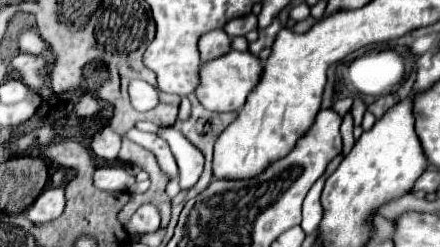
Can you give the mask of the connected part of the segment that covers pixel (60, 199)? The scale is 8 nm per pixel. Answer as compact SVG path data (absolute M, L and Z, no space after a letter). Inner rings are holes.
M46 188L38 200L26 210L26 218L32 220L34 224L44 224L52 222L62 216L66 206L64 198L64 188Z

